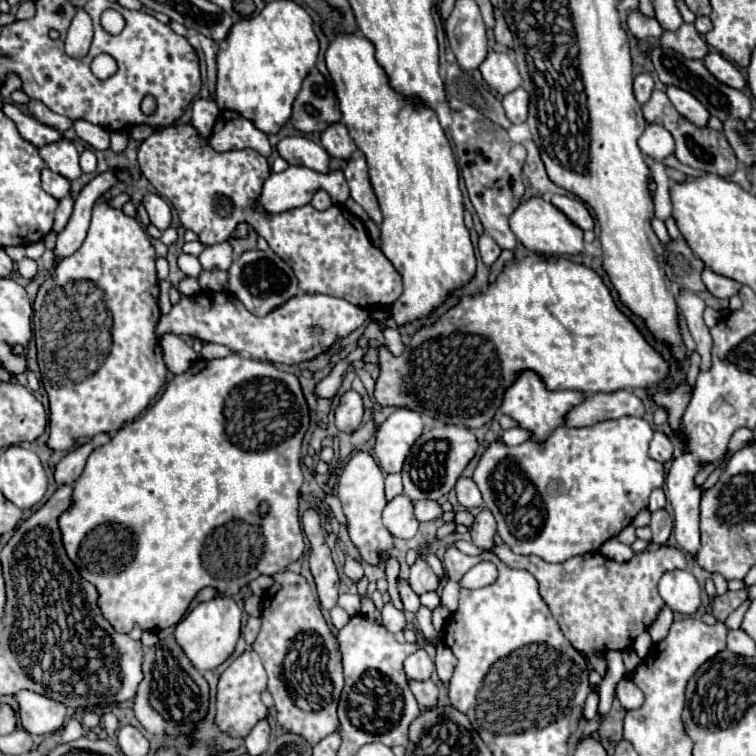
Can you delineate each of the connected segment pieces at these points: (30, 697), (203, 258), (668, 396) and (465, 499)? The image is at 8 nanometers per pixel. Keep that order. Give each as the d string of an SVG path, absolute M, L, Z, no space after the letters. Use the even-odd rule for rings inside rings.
M32 691L16 693L20 705L22 727L32 735L48 735L62 729L66 719L66 707L44 695Z
M228 241L208 245L198 255L202 269L228 269L232 263L232 245Z
M680 385L678 389L674 391L662 391L658 395L654 395L656 403L660 407L666 407L670 417L668 417L668 423L672 425L674 431L678 431L678 425L680 425L680 419L682 419L682 413L690 401L690 387L688 385Z
M458 477L454 489L456 489L458 501L460 501L464 507L468 507L468 509L472 509L472 507L482 507L482 495L480 495L480 491L478 491L478 487L476 487L476 483L474 483L472 479L468 479L468 477Z

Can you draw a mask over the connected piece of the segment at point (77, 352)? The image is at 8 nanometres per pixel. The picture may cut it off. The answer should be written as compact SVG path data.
M98 203L98 205L94 205L92 223L90 223L90 229L88 229L88 235L86 235L82 247L76 253L72 253L70 257L64 257L56 265L56 269L52 273L52 279L46 279L40 285L36 301L34 301L32 323L34 323L34 337L36 337L36 347L38 347L38 365L40 365L40 373L42 373L42 383L44 383L44 389L48 393L48 399L50 399L50 439L48 439L48 447L66 451L66 449L72 447L76 437L94 437L98 433L116 433L122 427L122 423L134 419L142 409L146 409L150 399L164 385L166 365L164 365L164 359L162 359L160 343L158 343L156 333L154 333L156 323L160 319L158 277L156 277L154 259L156 259L154 247L148 241L146 233L142 231L140 223L134 217L124 215L120 209L108 207L108 203Z

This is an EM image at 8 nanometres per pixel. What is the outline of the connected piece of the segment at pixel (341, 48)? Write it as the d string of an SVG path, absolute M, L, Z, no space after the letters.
M336 35L334 41L330 43L328 51L326 51L326 67L330 71L330 77L332 77L332 83L334 83L334 91L336 91L336 97L340 101L340 111L342 111L342 123L348 127L350 131L350 137L354 139L354 143L358 145L358 149L366 155L366 161L368 161L368 173L370 173L370 183L372 183L372 189L378 197L378 203L380 203L380 209L382 209L382 223L378 225L380 227L380 251L386 255L386 259L394 265L394 269L402 275L404 279L404 293L398 297L398 301L390 307L390 317L396 321L398 327L410 323L410 321L416 321L416 319L426 319L430 317L448 297L454 289L460 289L462 285L470 283L474 279L474 273L476 273L476 257L474 257L474 247L472 247L472 241L470 241L470 233L464 225L464 219L462 219L462 213L464 213L464 205L462 205L462 191L460 191L460 179L458 179L458 167L456 167L456 159L452 155L452 149L450 149L450 143L438 123L438 117L432 109L428 107L416 107L412 105L410 99L404 99L400 97L390 85L388 85L388 79L386 79L386 73L384 69L376 63L376 57L374 57L374 45L366 39L366 37L360 37L360 35Z

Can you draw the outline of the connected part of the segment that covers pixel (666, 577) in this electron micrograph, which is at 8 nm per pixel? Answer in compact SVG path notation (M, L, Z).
M686 569L664 573L658 583L658 593L672 611L682 615L694 615L702 605L702 589Z

